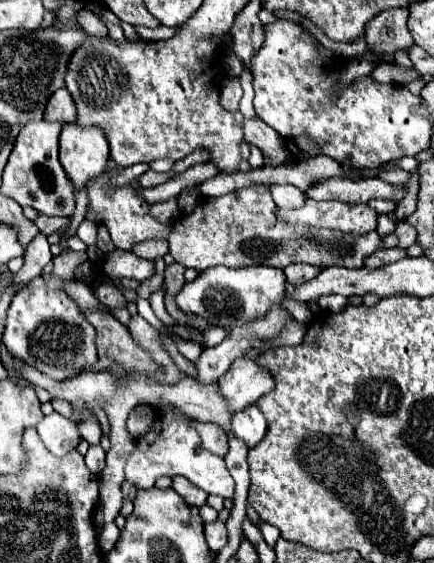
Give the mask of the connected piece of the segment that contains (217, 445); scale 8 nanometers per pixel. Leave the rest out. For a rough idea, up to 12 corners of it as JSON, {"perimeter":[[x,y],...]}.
{"perimeter":[[215,423],[195,425],[203,447],[223,457],[227,453],[227,433]]}

